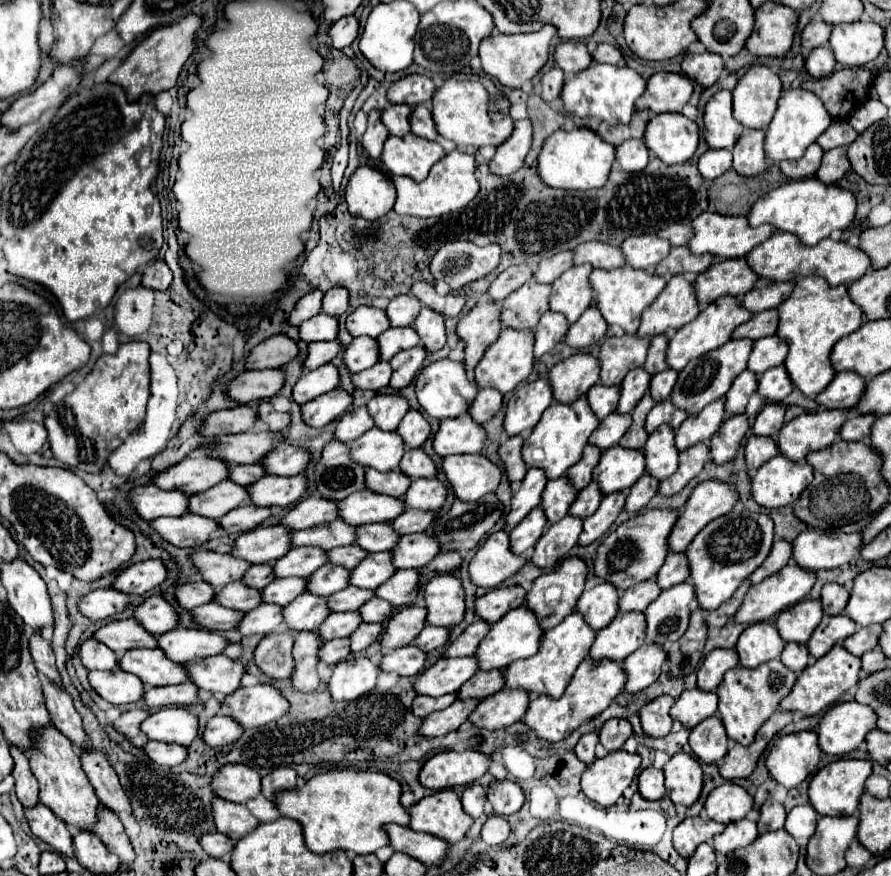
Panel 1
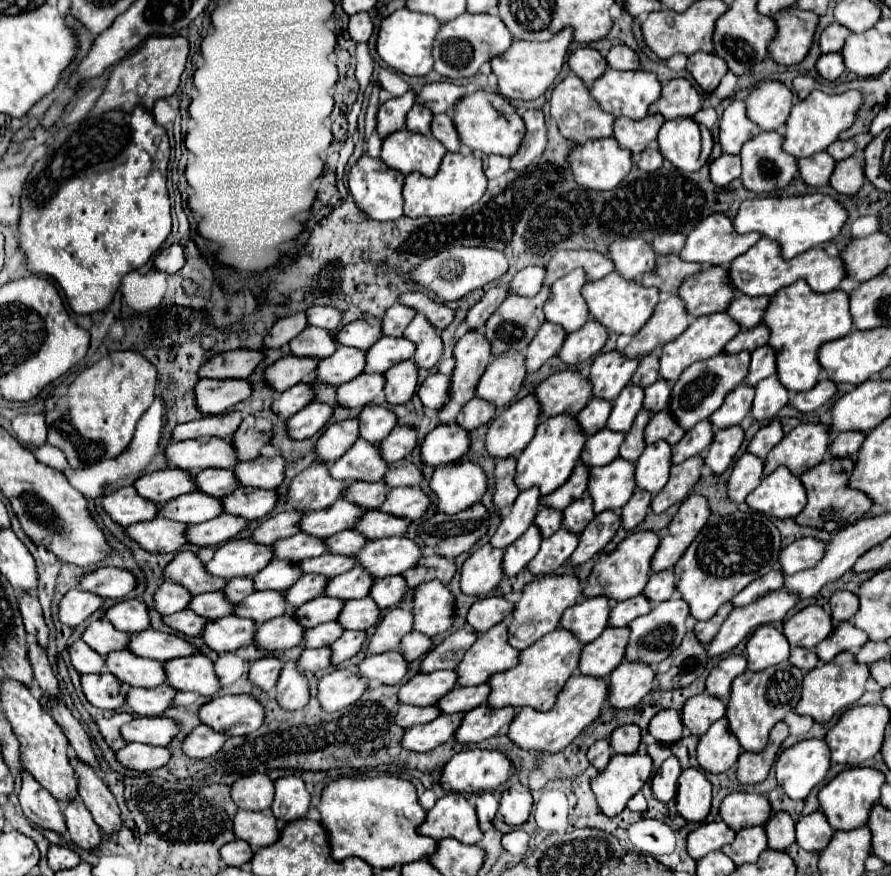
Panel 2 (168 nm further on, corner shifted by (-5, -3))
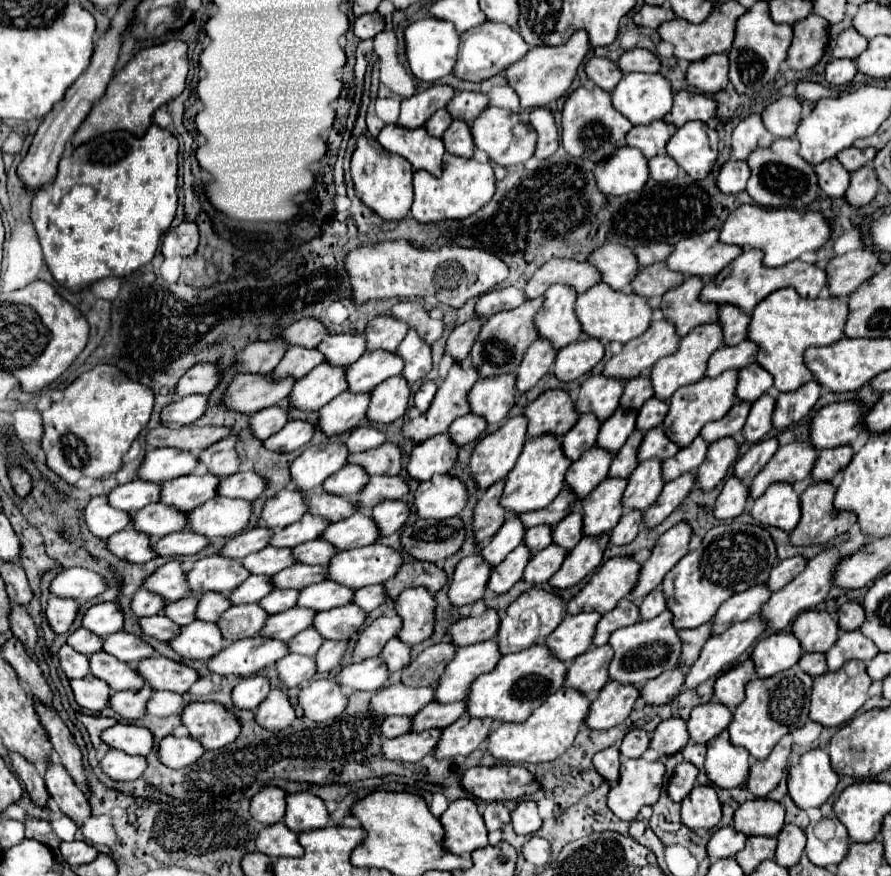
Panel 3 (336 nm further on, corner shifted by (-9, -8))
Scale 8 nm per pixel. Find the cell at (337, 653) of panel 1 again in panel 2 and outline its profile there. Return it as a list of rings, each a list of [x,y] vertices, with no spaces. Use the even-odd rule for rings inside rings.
[[[321,647],[321,649],[305,649],[303,655],[299,657],[299,665],[305,671],[321,671],[321,669],[329,669],[331,661],[329,661],[329,647]]]

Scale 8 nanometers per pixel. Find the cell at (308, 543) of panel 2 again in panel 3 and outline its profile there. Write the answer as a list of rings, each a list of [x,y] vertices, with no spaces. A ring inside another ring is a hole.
[[[267,546],[259,552],[249,554],[245,560],[241,560],[241,564],[251,572],[251,574],[263,574],[263,576],[273,576],[279,570],[293,566],[293,556],[291,550],[287,548],[273,548]]]

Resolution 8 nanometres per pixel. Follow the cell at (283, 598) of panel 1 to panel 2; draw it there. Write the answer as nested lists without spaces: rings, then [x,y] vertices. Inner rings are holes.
[[[255,591],[235,607],[233,615],[249,617],[257,625],[261,625],[273,617],[287,613],[285,607],[287,607],[287,601],[281,591]]]

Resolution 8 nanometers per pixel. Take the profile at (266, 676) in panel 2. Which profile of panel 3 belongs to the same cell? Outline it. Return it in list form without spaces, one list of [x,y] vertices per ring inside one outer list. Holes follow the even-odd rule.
[[[249,676],[243,678],[231,692],[233,704],[239,710],[255,710],[263,698],[269,694],[269,680],[263,676]]]

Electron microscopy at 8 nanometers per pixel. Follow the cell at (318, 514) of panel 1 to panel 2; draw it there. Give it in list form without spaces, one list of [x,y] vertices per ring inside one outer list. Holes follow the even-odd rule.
[[[283,511],[279,515],[275,515],[275,517],[269,517],[253,531],[253,539],[257,543],[263,543],[263,545],[273,545],[273,541],[291,537],[291,535],[301,531],[301,529],[297,529],[297,521],[301,521],[303,515],[305,513]]]

